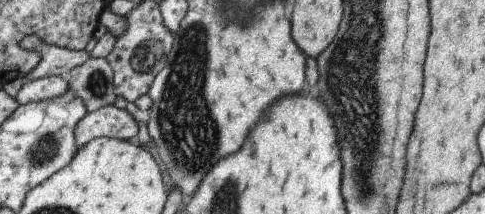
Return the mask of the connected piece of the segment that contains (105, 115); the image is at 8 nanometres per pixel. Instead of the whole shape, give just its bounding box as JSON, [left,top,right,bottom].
[76,105,139,148]

